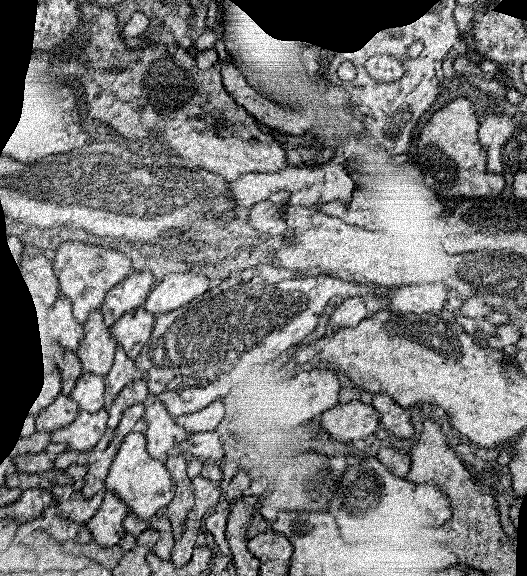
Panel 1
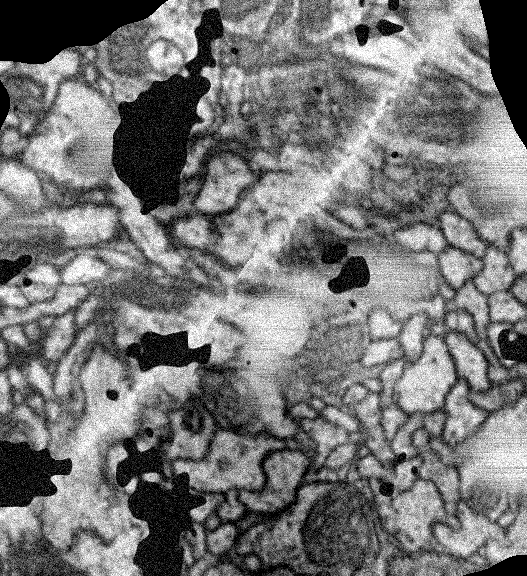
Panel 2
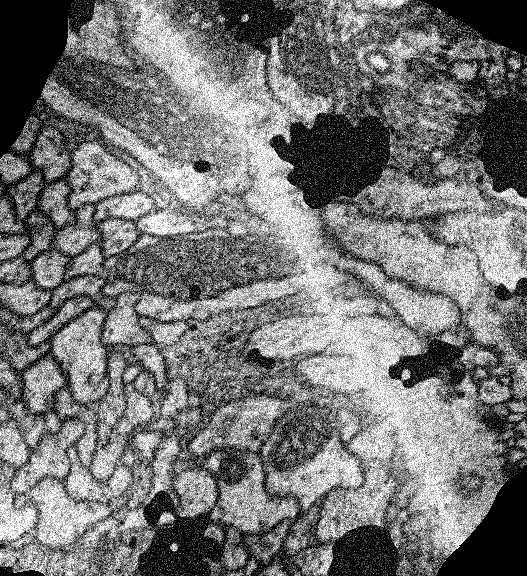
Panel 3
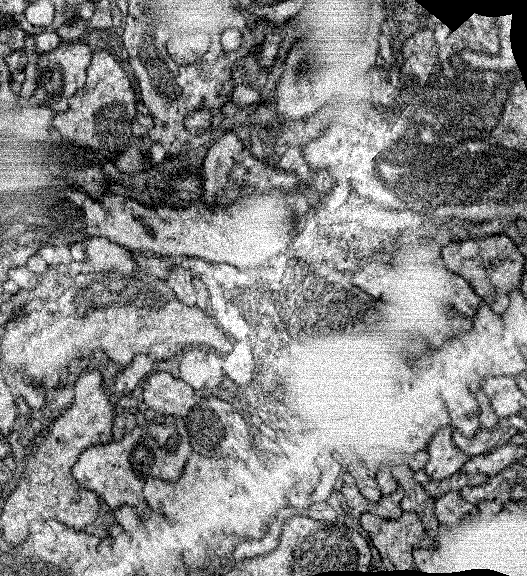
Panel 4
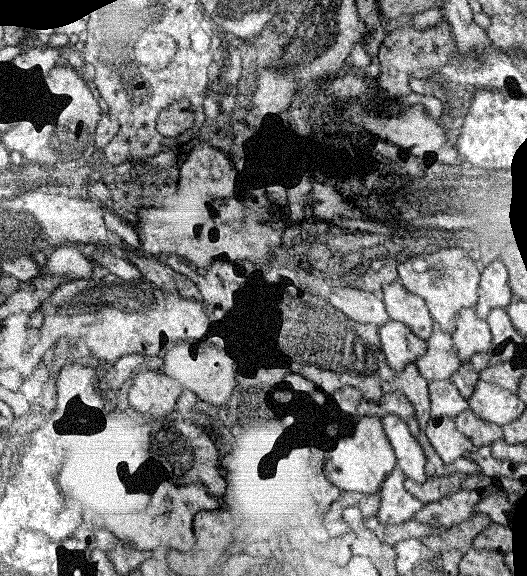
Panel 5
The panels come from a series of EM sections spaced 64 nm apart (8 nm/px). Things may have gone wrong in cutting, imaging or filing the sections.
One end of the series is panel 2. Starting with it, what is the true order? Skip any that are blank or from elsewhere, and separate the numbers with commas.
2, 5, 4, 1, 3

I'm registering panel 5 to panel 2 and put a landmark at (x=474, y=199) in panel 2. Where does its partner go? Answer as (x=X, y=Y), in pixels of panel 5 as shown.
(x=425, y=277)

